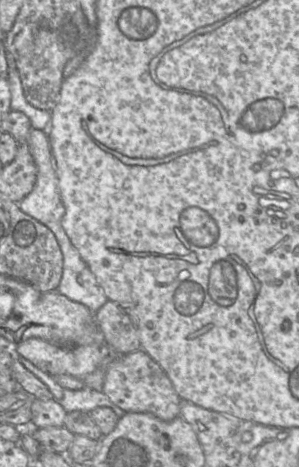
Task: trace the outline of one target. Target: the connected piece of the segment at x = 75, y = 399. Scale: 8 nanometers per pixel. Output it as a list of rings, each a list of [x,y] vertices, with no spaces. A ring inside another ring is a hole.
[[[84,387],[80,390],[64,389],[63,398],[58,401],[67,413],[81,411],[90,413],[98,407],[111,408],[119,418],[126,414],[103,393]]]

